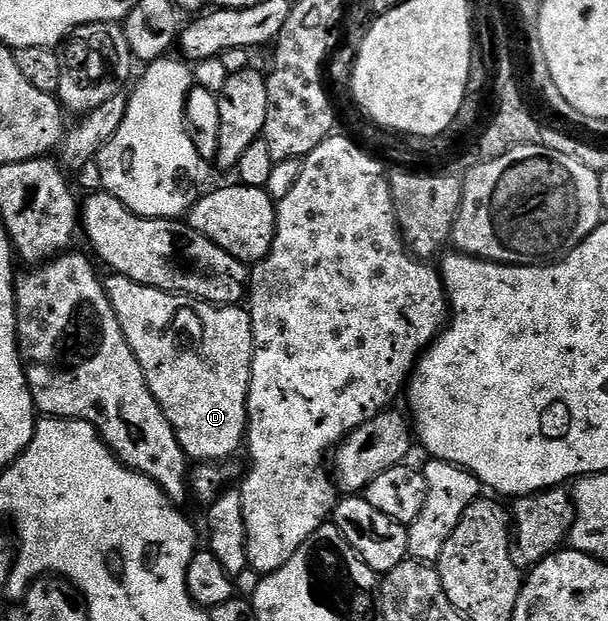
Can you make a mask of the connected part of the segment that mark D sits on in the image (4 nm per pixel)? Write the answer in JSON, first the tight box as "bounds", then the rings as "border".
{"bounds":[105,272,255,464],"border":[[[114,272],[106,275],[105,285],[109,300],[113,304],[113,312],[117,312],[117,320],[121,324],[121,332],[125,336],[129,348],[133,348],[133,356],[137,356],[137,364],[141,364],[141,372],[145,372],[145,380],[147,381],[149,392],[153,392],[157,404],[161,408],[161,412],[165,412],[165,416],[175,430],[177,440],[187,454],[188,459],[194,460],[199,464],[204,462],[218,462],[223,464],[231,460],[227,458],[233,457],[238,450],[240,453],[247,433],[247,393],[249,392],[251,365],[253,364],[253,352],[255,351],[253,324],[251,323],[250,313],[239,304],[233,306],[216,306],[213,302],[203,302],[199,298],[192,298],[190,294],[171,294],[161,288],[142,286]]]}

